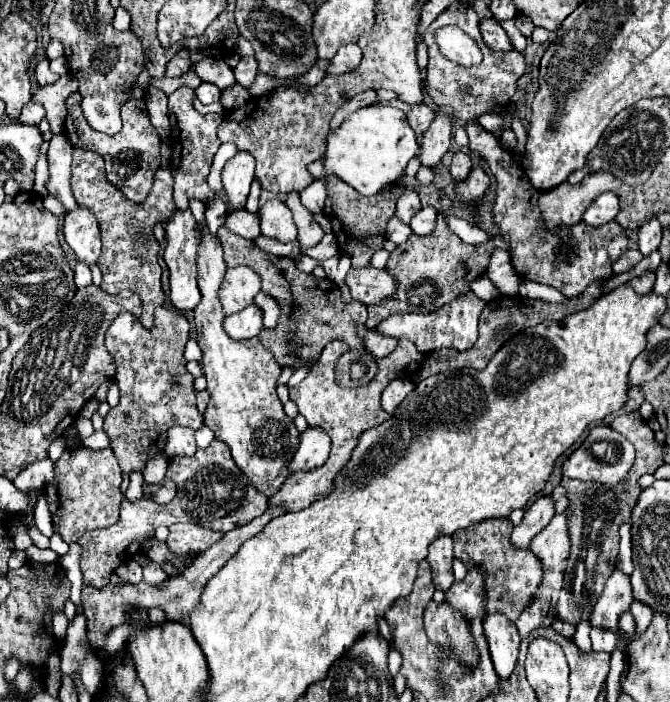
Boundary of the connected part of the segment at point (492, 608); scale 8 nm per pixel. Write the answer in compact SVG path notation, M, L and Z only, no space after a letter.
M487 518L479 524L471 524L463 530L453 532L455 542L455 558L461 560L465 566L479 566L485 576L485 590L487 590L487 604L485 614L501 612L511 622L519 618L519 614L529 604L529 596L541 584L541 566L537 558L529 550L517 550L509 544L509 532L513 524L507 518Z

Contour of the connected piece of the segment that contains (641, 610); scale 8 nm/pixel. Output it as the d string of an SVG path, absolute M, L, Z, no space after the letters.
M633 602L631 604L631 614L635 618L635 634L633 636L627 636L627 644L633 640L633 638L639 638L645 628L651 624L651 618L653 618L653 610L651 608L645 608L645 604L637 604Z

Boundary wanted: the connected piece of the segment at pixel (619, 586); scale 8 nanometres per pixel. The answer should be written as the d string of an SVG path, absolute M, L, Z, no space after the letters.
M615 570L593 606L593 612L589 616L591 626L603 630L617 630L617 618L621 616L621 612L629 610L631 602L633 596L629 596L629 576L621 570Z

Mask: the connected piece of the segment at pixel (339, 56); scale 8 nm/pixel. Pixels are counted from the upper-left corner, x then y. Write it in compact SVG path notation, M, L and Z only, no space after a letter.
M345 44L337 50L337 54L329 60L327 74L341 74L357 68L361 62L361 48L357 44Z

